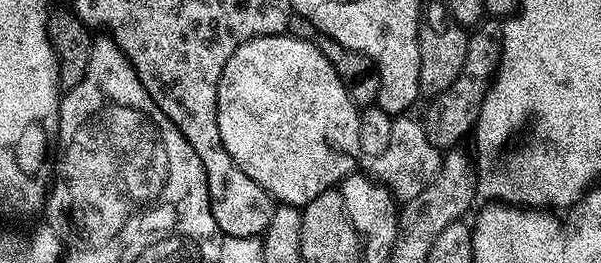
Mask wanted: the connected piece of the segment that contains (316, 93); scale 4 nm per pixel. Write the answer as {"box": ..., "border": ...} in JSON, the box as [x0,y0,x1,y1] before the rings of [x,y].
{"box":[217,34,361,206],"border":[[[290,34],[282,36],[254,36],[253,39],[245,41],[232,54],[229,62],[225,62],[225,70],[219,79],[219,89],[217,90],[217,130],[221,130],[221,142],[225,146],[225,150],[229,150],[233,162],[237,162],[237,166],[241,166],[241,170],[245,170],[245,174],[249,174],[249,178],[253,178],[253,182],[257,182],[263,187],[270,194],[272,201],[279,204],[302,206],[313,202],[313,198],[317,198],[317,194],[336,187],[343,179],[356,171],[355,163],[361,160],[359,139],[357,138],[359,114],[360,109],[351,100],[348,85],[335,73],[333,66],[325,58],[325,54],[321,54],[321,50],[317,50],[317,46],[313,46],[304,40],[298,40]]]}

